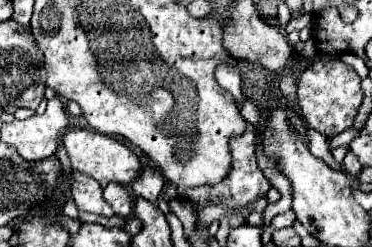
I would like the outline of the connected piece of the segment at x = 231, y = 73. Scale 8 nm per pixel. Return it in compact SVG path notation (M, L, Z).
M224 62L218 64L218 68L216 68L216 80L218 80L218 84L222 88L226 88L234 96L236 106L240 108L240 104L244 100L244 94L240 92L240 72L238 72L238 68L236 66L228 66Z

